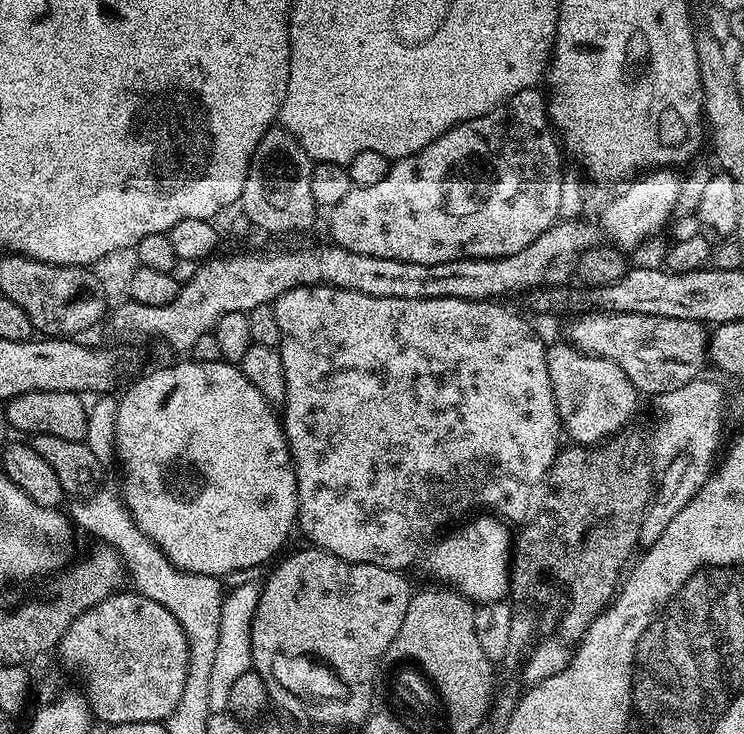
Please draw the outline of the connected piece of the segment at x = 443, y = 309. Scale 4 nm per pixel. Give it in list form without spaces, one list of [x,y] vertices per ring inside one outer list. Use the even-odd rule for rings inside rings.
[[[303,284],[300,288],[286,290],[286,294],[274,301],[278,327],[282,329],[278,351],[286,378],[282,423],[292,455],[292,469],[296,472],[298,528],[304,531],[309,545],[326,550],[346,562],[373,564],[398,572],[408,570],[419,558],[420,551],[422,556],[425,549],[449,527],[447,524],[451,520],[467,517],[471,508],[495,510],[508,522],[523,521],[529,515],[532,495],[539,484],[541,487],[545,483],[556,460],[560,436],[562,440],[562,425],[556,413],[554,390],[550,386],[548,348],[540,341],[539,334],[504,304],[507,303],[462,298],[374,298],[354,290],[331,288],[329,284]]]

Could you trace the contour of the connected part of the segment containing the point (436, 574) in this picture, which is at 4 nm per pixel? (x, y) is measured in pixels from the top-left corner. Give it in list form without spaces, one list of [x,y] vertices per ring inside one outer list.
[[[480,514],[477,516],[480,516],[477,520],[469,519],[467,521],[469,524],[465,528],[460,528],[457,532],[449,531],[435,541],[434,547],[427,553],[427,556],[429,555],[428,572],[436,579],[433,581],[462,593],[477,605],[491,606],[496,601],[503,601],[511,589],[512,533],[510,534],[506,528],[508,526],[495,515]]]

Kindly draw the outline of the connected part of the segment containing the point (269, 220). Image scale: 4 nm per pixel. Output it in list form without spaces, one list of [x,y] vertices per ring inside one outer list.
[[[269,127],[250,158],[246,182],[238,201],[253,229],[304,232],[315,222],[318,209],[314,197],[310,195],[313,163],[306,150],[302,150],[300,143],[285,128]]]

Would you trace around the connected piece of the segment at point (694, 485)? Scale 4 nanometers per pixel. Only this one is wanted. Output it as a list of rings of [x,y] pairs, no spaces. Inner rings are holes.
[[[704,379],[691,380],[686,382],[686,386],[661,392],[655,397],[656,412],[660,415],[660,421],[656,424],[656,440],[654,436],[654,452],[659,460],[658,479],[642,522],[641,545],[654,544],[662,538],[666,526],[670,526],[682,506],[689,504],[698,490],[702,490],[714,471],[712,459],[716,456],[716,447],[724,432],[724,392],[714,381]]]

